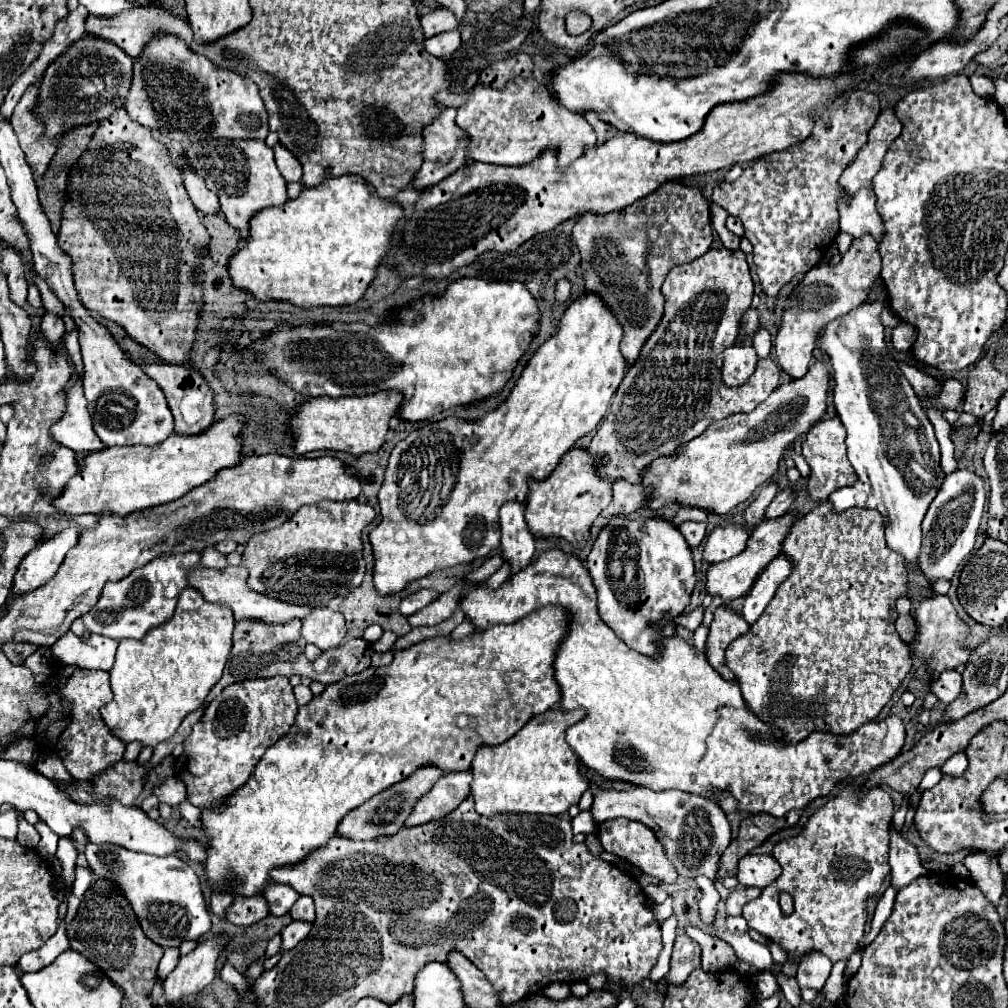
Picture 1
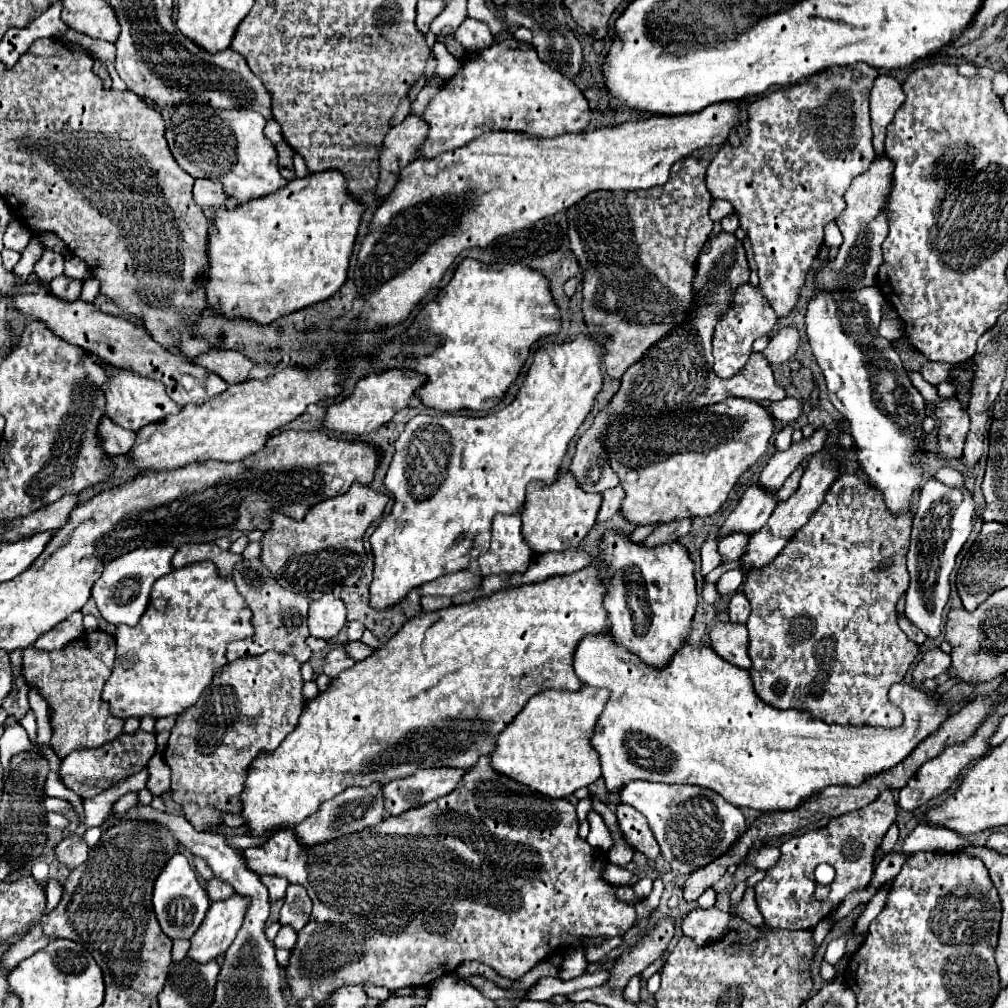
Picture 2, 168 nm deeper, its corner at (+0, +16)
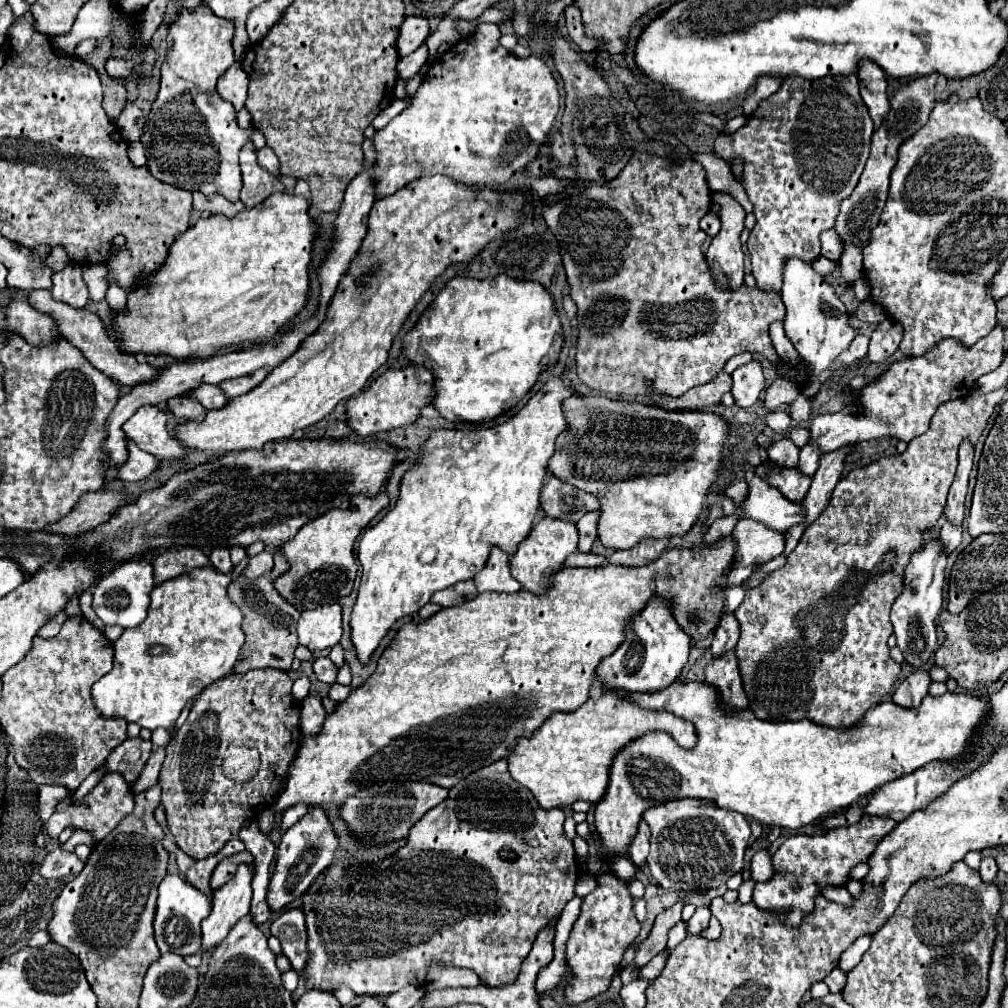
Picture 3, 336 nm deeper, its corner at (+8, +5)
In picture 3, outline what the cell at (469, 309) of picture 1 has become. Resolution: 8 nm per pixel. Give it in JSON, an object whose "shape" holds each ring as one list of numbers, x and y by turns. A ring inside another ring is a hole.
{"shape":[[508,275,488,277,484,281,454,277,446,283,430,309,436,313,422,317,424,325,416,325,422,327,422,331,414,329,404,337,404,349,412,365,426,365,426,369,440,371,440,377,434,377,436,397,432,405,448,421,486,423,498,419,518,405,518,401,534,387,542,371,548,371,558,363,564,333,552,295,540,283,514,281]]}

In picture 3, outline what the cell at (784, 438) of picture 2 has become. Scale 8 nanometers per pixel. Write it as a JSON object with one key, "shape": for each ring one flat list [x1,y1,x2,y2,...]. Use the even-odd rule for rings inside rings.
{"shape":[[782,409,770,411,764,421,766,421,766,425,768,425,770,429,774,429,774,431,778,431,778,433,784,433,784,431,788,429,788,425,790,425,790,417,788,417,788,413,782,411]]}

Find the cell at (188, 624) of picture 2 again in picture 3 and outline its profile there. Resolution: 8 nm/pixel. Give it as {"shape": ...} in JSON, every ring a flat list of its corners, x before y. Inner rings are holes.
{"shape":[[212,567,194,569,154,587,150,593,148,617,134,629,126,629,118,643,114,643,114,667,98,683,92,685,92,699,104,717,122,717,154,731,156,727,174,727,184,705,206,685,232,671,238,651,244,645,244,631,240,627,242,613,228,597,230,575,218,573]]}

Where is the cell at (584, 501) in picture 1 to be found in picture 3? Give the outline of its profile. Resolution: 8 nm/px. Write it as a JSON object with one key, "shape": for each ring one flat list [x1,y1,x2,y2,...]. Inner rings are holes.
{"shape":[[542,519,524,539,524,543,518,545,518,551,514,553,514,557,510,557,510,567,512,567,512,575,514,579,530,593,534,595,542,595,552,587,550,577,562,569,562,563,568,555,572,555,576,551,578,545,578,529,574,527,574,523,562,523,556,519]]}

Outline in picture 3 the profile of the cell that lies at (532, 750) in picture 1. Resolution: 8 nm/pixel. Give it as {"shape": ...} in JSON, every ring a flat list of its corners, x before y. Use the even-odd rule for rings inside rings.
{"shape":[[608,691,600,699,588,699,574,713,554,713,530,739,522,737,506,761,510,775,534,793,542,809,566,807,580,799,598,803,606,795,610,765,618,751,650,731,668,733,684,749,692,749,698,741,694,723,670,711,644,709]]}

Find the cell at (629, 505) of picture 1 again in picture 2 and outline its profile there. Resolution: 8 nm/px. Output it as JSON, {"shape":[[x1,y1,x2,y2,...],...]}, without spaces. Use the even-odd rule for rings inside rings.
{"shape":[[618,484,618,486,602,492,602,496,604,496,604,500,602,500,602,506,600,506,600,512,598,512,598,520,608,520,610,516,614,516,620,510,626,492]]}

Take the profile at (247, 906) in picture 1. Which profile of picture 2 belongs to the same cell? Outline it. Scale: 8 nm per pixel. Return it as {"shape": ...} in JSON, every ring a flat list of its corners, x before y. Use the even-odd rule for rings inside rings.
{"shape":[[212,878,212,880,208,882,208,896,210,896,210,900,214,900,214,902,218,902,218,900,228,900,228,898,234,896,234,888,230,888,230,884,226,884,226,882,218,880,218,878]]}

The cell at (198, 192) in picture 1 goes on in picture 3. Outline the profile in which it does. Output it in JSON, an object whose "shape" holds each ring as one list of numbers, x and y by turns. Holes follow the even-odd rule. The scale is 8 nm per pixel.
{"shape":[[192,193,192,195,194,195,194,209,200,211,200,213,234,217,236,213,240,213,240,211,246,209,240,199,236,203,232,203,224,195,198,195,198,193]]}

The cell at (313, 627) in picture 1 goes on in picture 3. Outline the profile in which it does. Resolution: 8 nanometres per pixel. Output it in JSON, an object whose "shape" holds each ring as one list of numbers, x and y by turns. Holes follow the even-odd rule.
{"shape":[[322,605,312,611,302,611,298,619,298,641,312,653,322,653,334,647,342,637,340,605]]}

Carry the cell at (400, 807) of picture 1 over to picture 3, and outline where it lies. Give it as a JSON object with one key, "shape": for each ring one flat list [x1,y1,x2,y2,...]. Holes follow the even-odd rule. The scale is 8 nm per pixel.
{"shape":[[310,807,308,813,284,833,282,843,278,847,276,869,270,877,268,895,266,895,266,901,272,913,284,909,294,899,304,895,304,891,314,883,314,879,332,863,336,845,338,845,338,837,332,833,330,821,326,819,320,807]]}

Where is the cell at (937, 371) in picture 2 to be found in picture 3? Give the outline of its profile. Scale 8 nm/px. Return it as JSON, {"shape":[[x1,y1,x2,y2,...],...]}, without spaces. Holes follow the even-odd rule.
{"shape":[[998,323,990,335,974,343,972,347,964,347,958,339,942,339,936,343,926,355,910,357,904,361,894,361,874,383,858,389,858,407,862,411,852,413,840,409,834,415,818,415,812,419,812,443,800,449,800,471,804,475,814,475,818,469,820,453,834,451,838,447,870,441,880,437,896,437,900,441,912,441,928,431,930,419,938,405,944,401,962,397,976,387,976,381,994,371,1004,359,1004,329]]}

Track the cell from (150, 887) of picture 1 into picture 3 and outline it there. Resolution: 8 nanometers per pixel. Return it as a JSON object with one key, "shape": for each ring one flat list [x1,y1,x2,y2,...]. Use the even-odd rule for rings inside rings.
{"shape":[[166,875,160,883,160,895,158,895,158,911,154,919,154,931,156,931,156,943,162,953,176,953,176,955,194,955,202,947,202,931,200,921,208,917,212,911,212,897,204,895,186,879,180,875]]}

